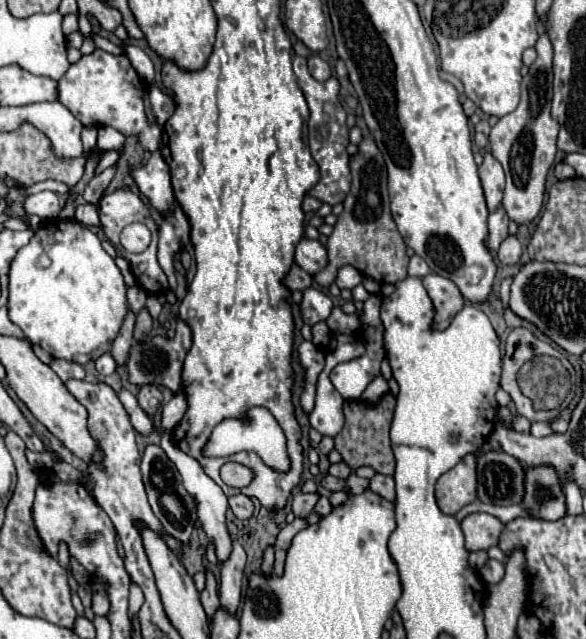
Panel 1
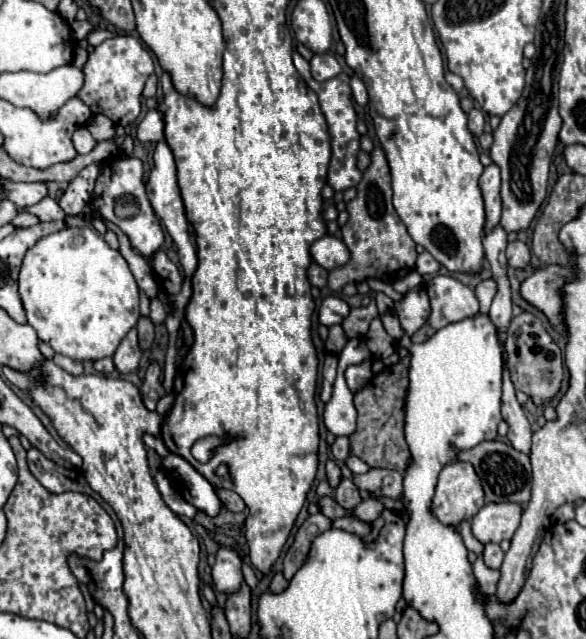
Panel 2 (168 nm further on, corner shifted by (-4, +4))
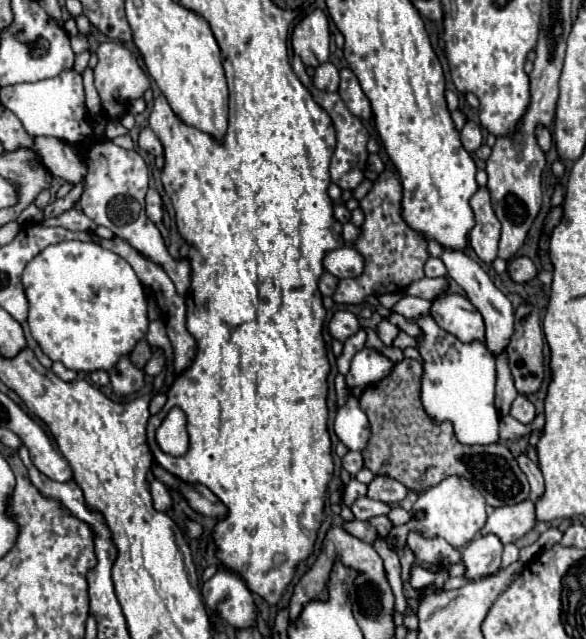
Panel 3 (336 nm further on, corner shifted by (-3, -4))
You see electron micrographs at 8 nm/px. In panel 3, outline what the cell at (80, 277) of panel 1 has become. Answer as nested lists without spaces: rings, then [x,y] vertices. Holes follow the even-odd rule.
[[[61,241],[43,249],[23,271],[23,291],[29,301],[27,323],[33,339],[51,361],[61,361],[73,371],[91,373],[97,369],[113,369],[119,357],[127,355],[135,343],[145,337],[149,327],[143,285],[131,265],[123,257],[91,241]]]

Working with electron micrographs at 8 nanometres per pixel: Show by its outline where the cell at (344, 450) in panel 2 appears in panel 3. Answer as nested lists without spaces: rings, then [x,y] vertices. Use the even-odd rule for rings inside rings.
[[[347,451],[347,455],[343,457],[343,469],[349,471],[351,475],[355,475],[359,469],[363,467],[363,457],[359,451]]]

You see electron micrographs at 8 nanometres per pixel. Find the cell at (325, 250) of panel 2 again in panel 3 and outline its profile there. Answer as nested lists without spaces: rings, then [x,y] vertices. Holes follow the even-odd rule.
[[[339,247],[325,255],[323,267],[337,279],[357,277],[363,271],[363,257],[353,247]]]

